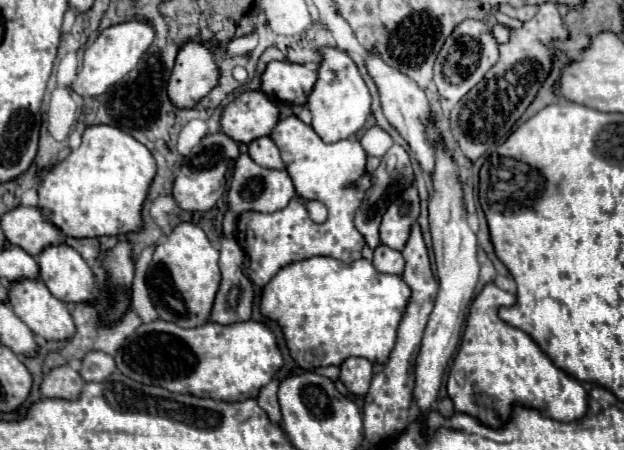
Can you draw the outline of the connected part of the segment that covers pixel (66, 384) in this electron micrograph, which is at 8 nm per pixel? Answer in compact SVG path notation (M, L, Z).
M58 366L50 370L50 374L44 378L40 386L40 394L42 398L76 400L80 396L82 386L84 386L84 380L76 370L72 370L70 366Z

